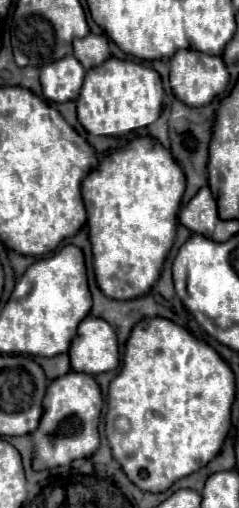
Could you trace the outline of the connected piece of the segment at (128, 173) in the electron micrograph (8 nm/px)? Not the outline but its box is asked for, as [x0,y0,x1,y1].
[82,136,184,300]

